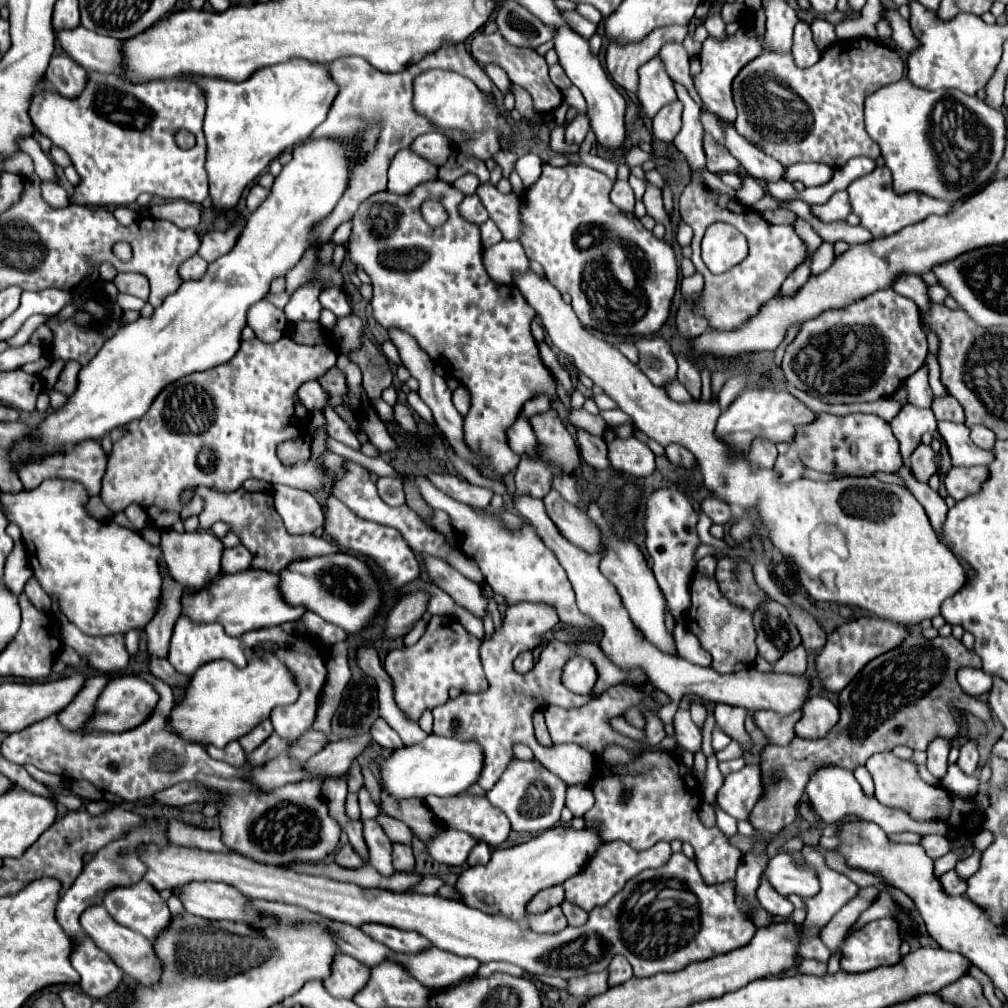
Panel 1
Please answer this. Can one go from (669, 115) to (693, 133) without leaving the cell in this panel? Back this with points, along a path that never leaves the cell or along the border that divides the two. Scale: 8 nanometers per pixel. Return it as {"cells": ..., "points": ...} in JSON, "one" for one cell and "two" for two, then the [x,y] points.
{"cells":"two","points":[[674,144],[675,137],[678,137],[679,131],[682,127],[683,106],[682,104],[680,104],[680,101],[678,100]]}

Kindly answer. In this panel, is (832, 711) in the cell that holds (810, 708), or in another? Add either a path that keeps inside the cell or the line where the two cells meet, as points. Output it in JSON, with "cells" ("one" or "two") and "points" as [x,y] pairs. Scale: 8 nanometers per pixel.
{"cells":"one","points":[[821,708]]}

